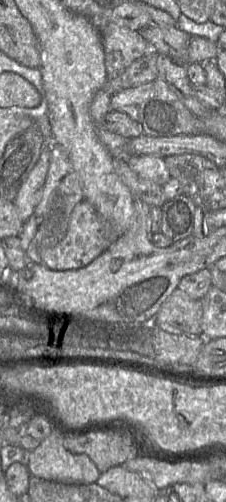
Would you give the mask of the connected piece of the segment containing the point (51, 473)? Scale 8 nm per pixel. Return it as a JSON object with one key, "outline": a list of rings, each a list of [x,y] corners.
{"outline":[[[53,430],[28,454],[28,470],[41,479],[68,483],[95,483],[101,472],[86,454],[73,454],[63,445],[64,436]]]}

